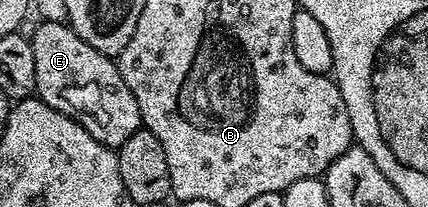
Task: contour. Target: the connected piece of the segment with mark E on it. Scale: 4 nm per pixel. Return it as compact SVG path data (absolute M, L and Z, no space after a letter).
M46 20L38 25L38 28L31 32L35 50L36 99L79 122L79 126L83 126L83 130L87 130L87 134L91 134L95 142L114 150L120 148L123 142L127 142L127 138L131 138L131 134L135 134L138 128L142 127L142 123L135 94L127 90L127 82L123 82L116 63L99 50L95 50L95 46L87 46L87 42L83 42L83 38L79 38L79 34L75 34L68 23Z

